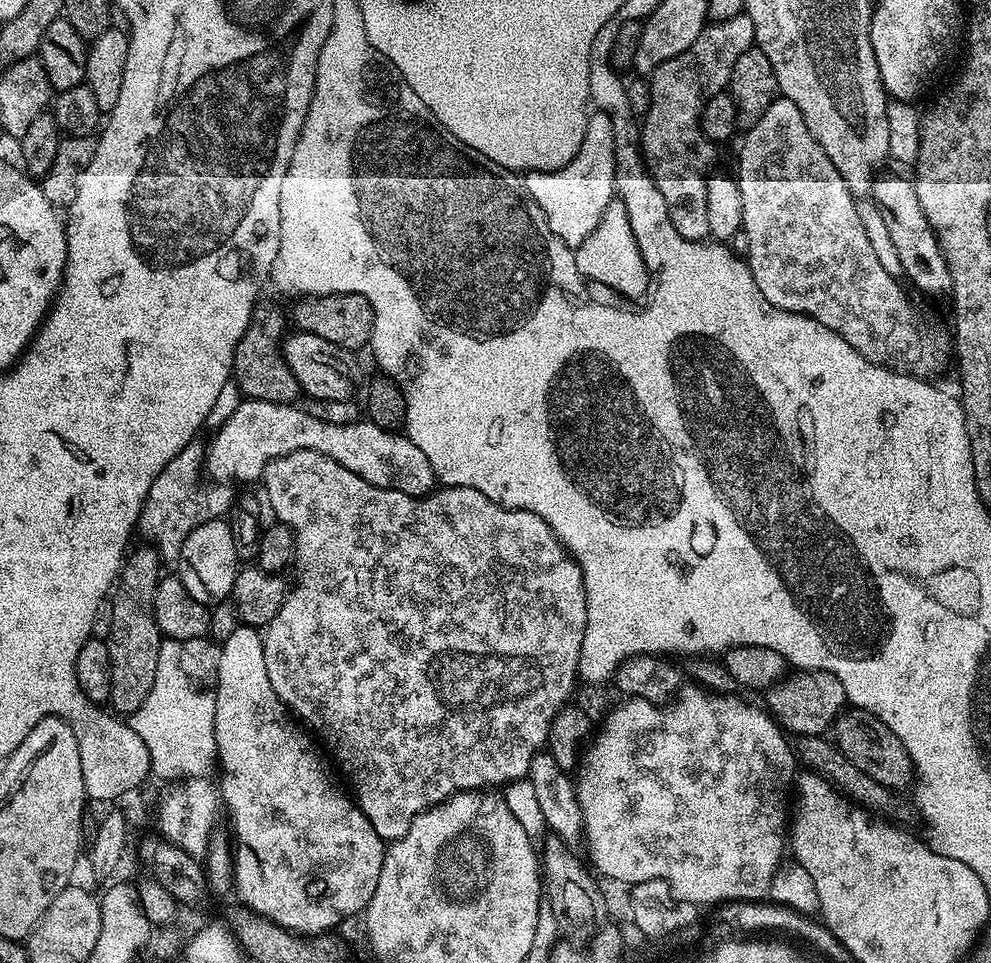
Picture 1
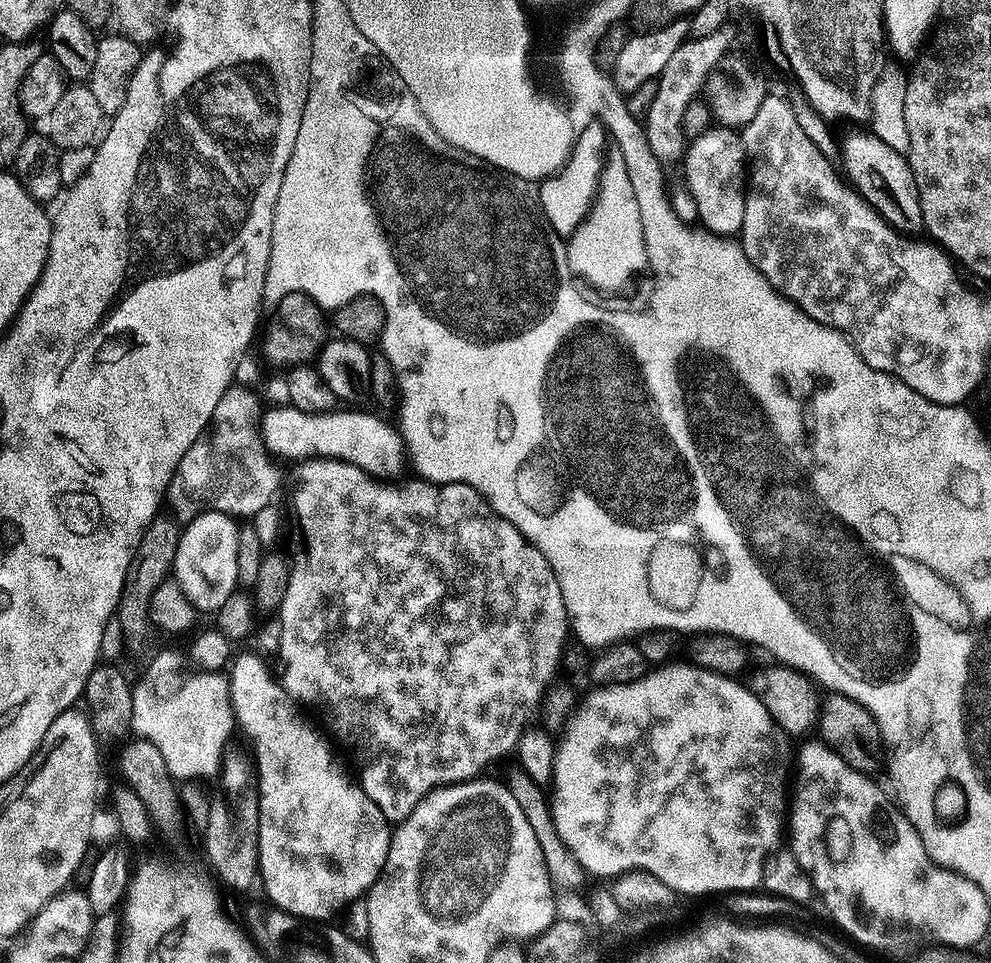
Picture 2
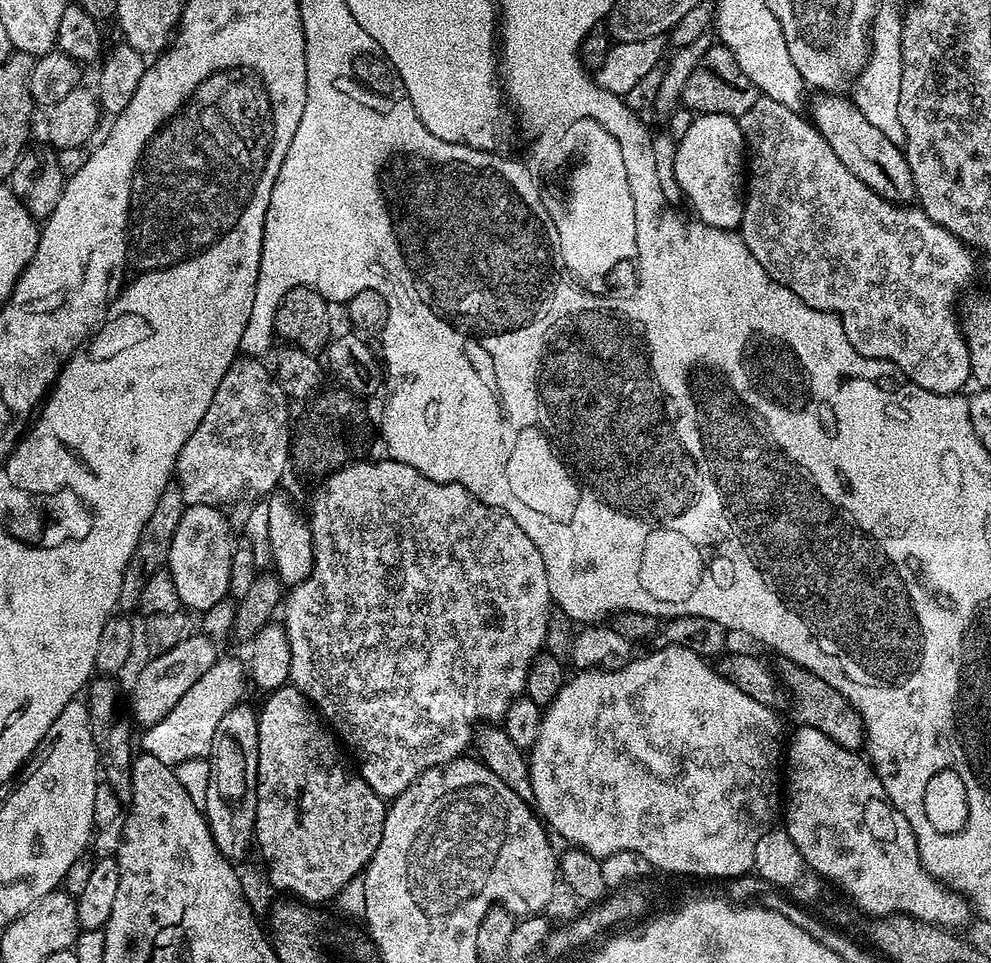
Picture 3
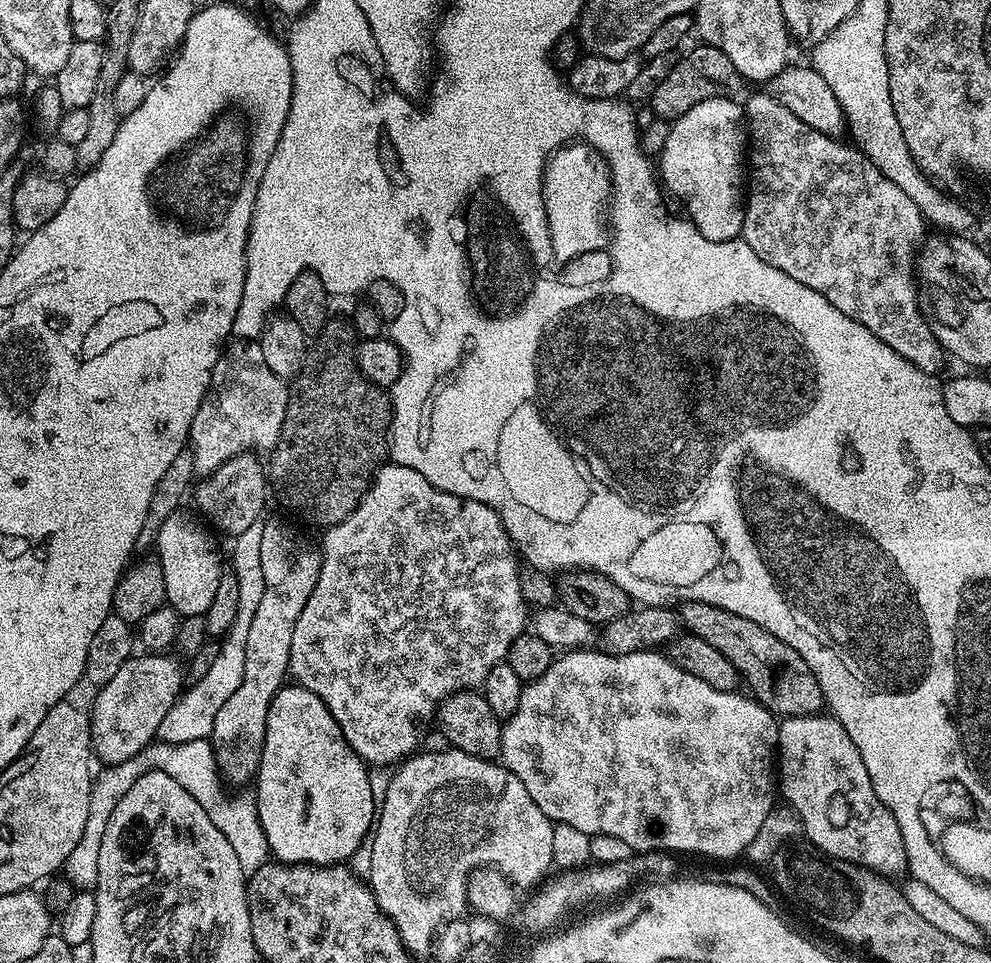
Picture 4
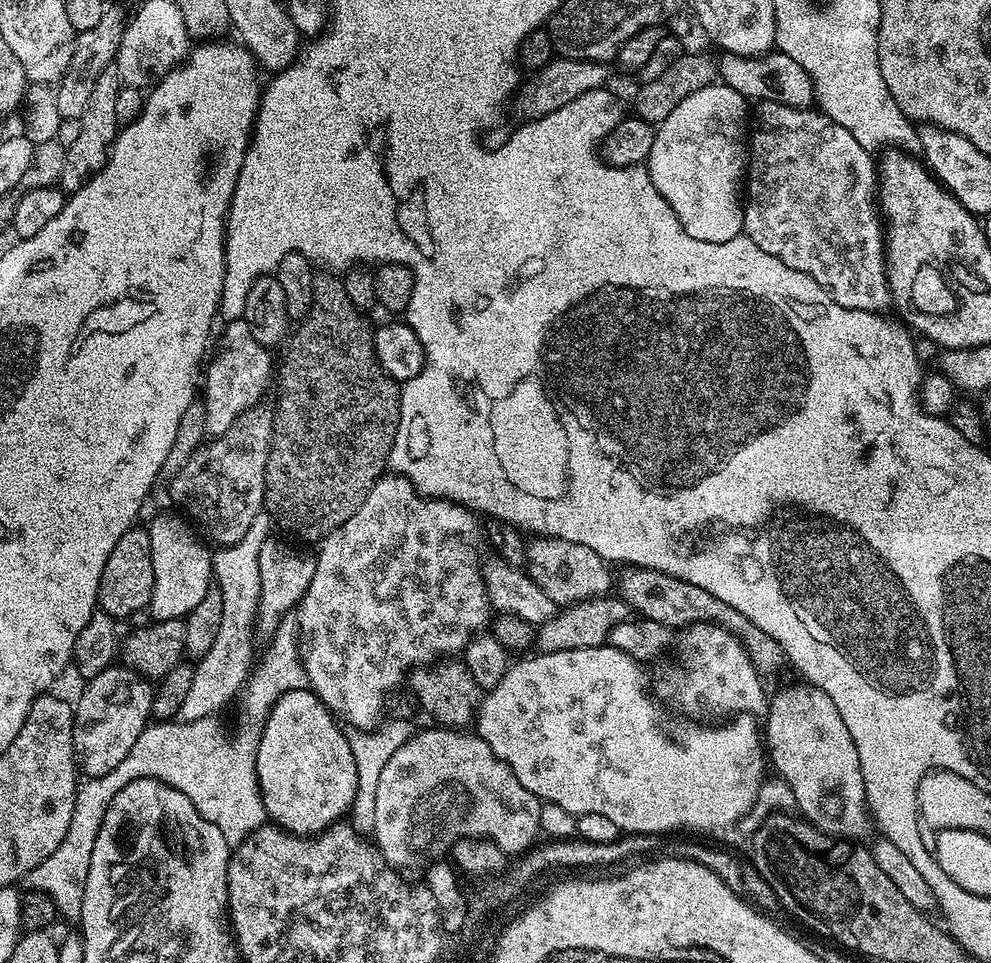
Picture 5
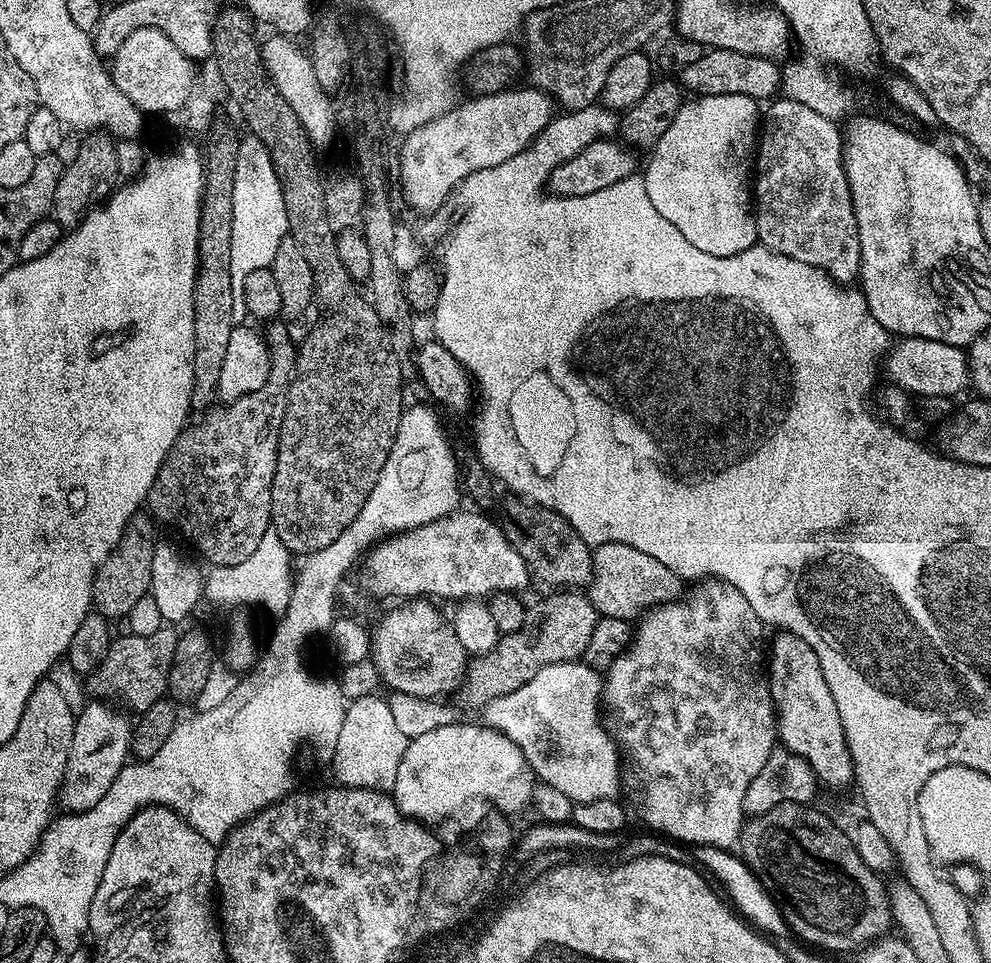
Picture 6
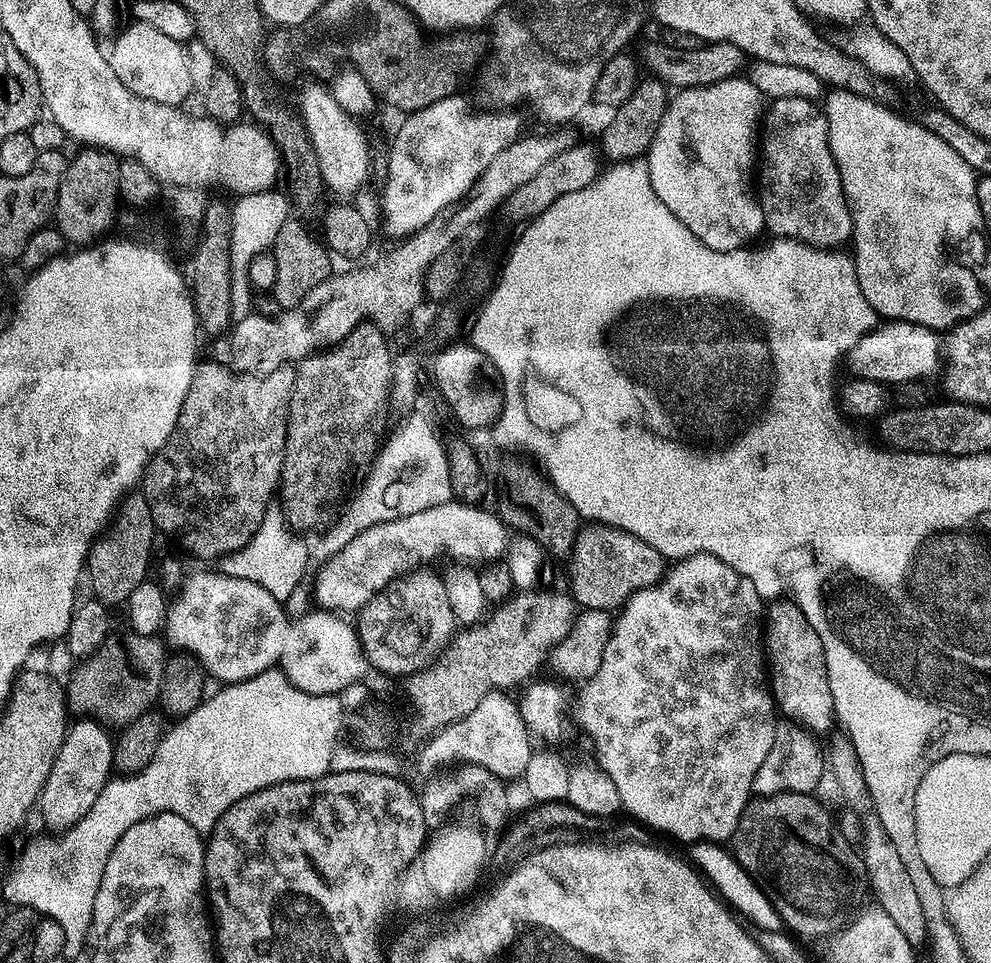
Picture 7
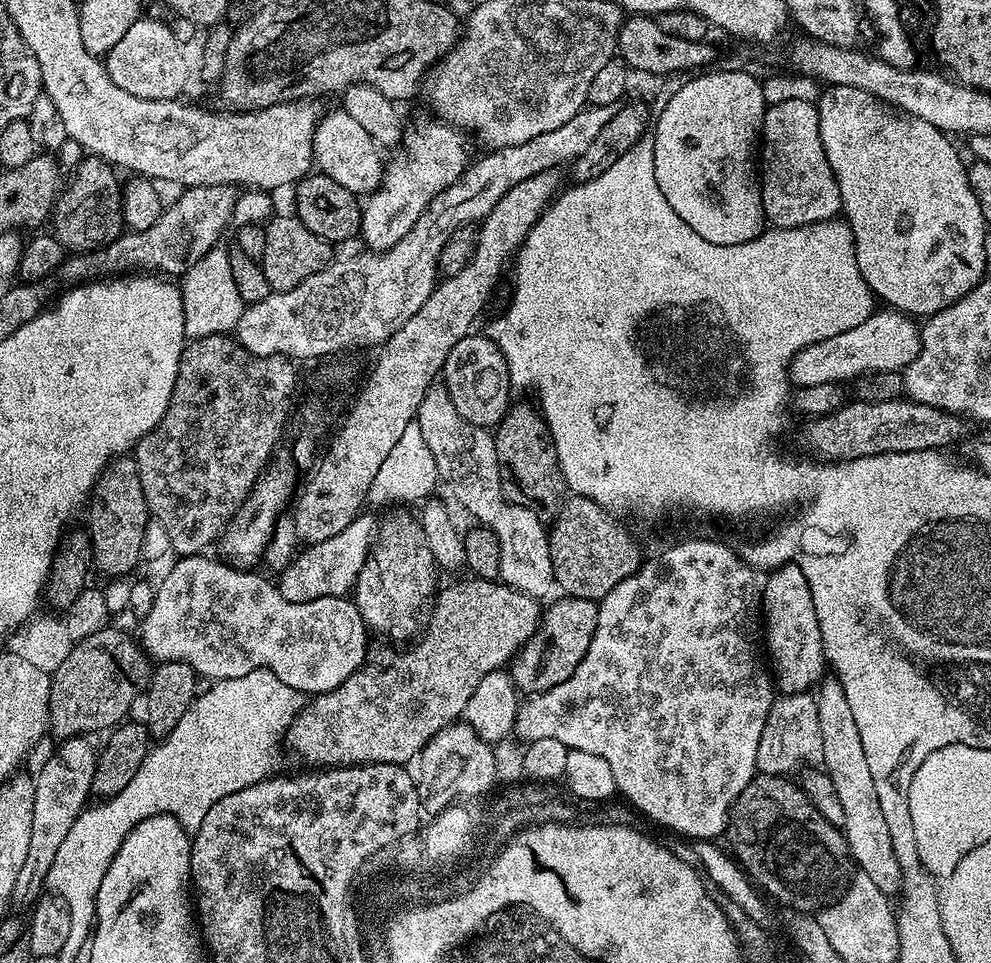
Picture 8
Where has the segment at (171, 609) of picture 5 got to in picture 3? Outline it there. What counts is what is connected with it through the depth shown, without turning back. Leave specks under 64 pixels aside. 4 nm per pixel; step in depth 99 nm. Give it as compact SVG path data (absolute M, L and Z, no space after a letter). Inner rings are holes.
M211 504L187 505L170 546L168 573L174 578L181 605L196 614L203 614L214 602L228 596L230 540L228 544L228 520L220 510Z

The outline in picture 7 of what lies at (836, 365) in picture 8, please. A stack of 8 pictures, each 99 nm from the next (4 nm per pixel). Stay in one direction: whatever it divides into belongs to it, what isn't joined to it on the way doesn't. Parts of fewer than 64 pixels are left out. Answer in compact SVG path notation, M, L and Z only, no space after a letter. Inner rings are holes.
M901 320L884 322L856 343L850 353L851 359L857 377L872 379L887 386L907 386L913 382L927 381L927 376L934 375L939 368L941 371L942 340L933 329L926 326Z

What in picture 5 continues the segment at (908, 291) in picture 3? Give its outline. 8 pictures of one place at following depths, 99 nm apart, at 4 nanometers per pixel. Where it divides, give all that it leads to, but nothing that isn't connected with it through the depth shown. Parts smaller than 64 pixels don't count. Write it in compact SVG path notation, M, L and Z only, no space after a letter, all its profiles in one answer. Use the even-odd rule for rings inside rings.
M766 100L757 103L754 108L754 123L750 128L750 147L748 150L748 171L746 173L746 203L744 204L744 230L743 235L748 236L758 246L762 246L762 250L766 250L766 254L774 254L774 258L778 258L782 262L786 262L786 266L790 266L794 270L802 270L802 274L806 274L810 278L814 278L814 282L818 282L818 286L822 286L822 290L826 290L830 294L830 298L834 298L834 302L838 302L838 306L846 306L850 310L866 310L877 314L883 313L884 307L892 304L892 295L888 289L888 264L884 260L884 245L886 243L886 229L882 223L881 217L878 215L878 164L874 159L873 153L868 152L862 146L858 146L858 141L850 134L850 130L846 130L846 126L838 126L838 122L834 122L828 116L819 110L812 108L795 108L794 106L782 106L773 100Z

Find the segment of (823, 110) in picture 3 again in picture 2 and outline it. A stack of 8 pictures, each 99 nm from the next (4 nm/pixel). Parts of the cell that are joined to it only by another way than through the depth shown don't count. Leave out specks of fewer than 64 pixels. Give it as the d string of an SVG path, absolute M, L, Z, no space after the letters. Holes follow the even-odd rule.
M858 134L842 144L842 172L851 187L875 210L883 220L901 234L924 232L922 202L918 198L918 186L908 165L908 157L903 152L886 146L882 138L874 134Z

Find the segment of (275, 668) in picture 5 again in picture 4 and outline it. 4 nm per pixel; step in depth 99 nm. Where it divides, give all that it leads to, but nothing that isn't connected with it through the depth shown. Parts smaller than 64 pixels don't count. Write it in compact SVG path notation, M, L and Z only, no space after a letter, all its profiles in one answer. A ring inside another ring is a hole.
M195 740L194 742L182 742L181 744L165 744L153 742L140 753L121 764L113 764L105 767L104 773L95 777L90 794L90 814L86 818L86 830L82 830L82 838L78 838L78 846L70 850L70 858L66 865L66 877L76 890L95 889L98 882L98 846L102 842L102 834L106 834L106 822L110 822L110 814L114 814L114 806L134 786L137 778L146 770L170 774L206 814L210 814L210 822L226 834L226 842L234 846L234 854L238 854L238 862L246 874L257 872L267 860L270 853L266 834L260 825L260 819L256 813L256 802L251 795L236 796L228 800L224 793L221 771L217 765L216 749L208 740Z

